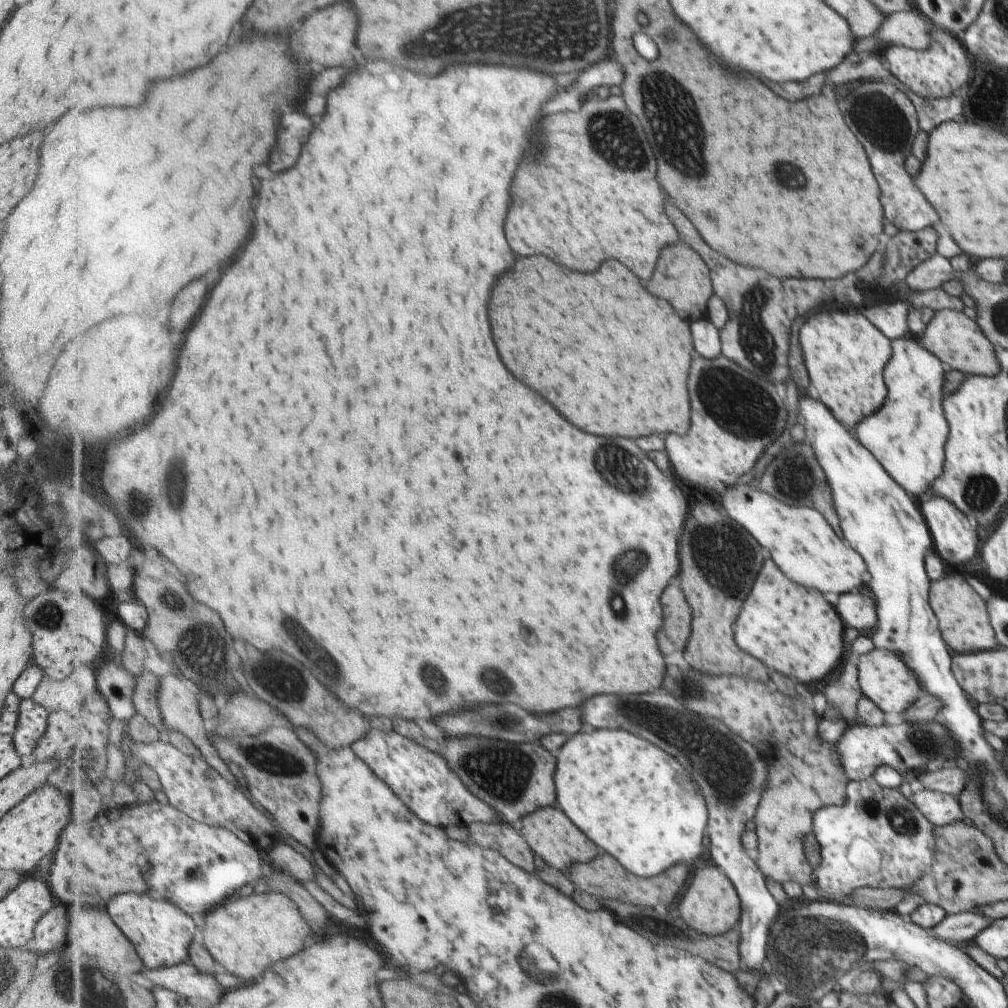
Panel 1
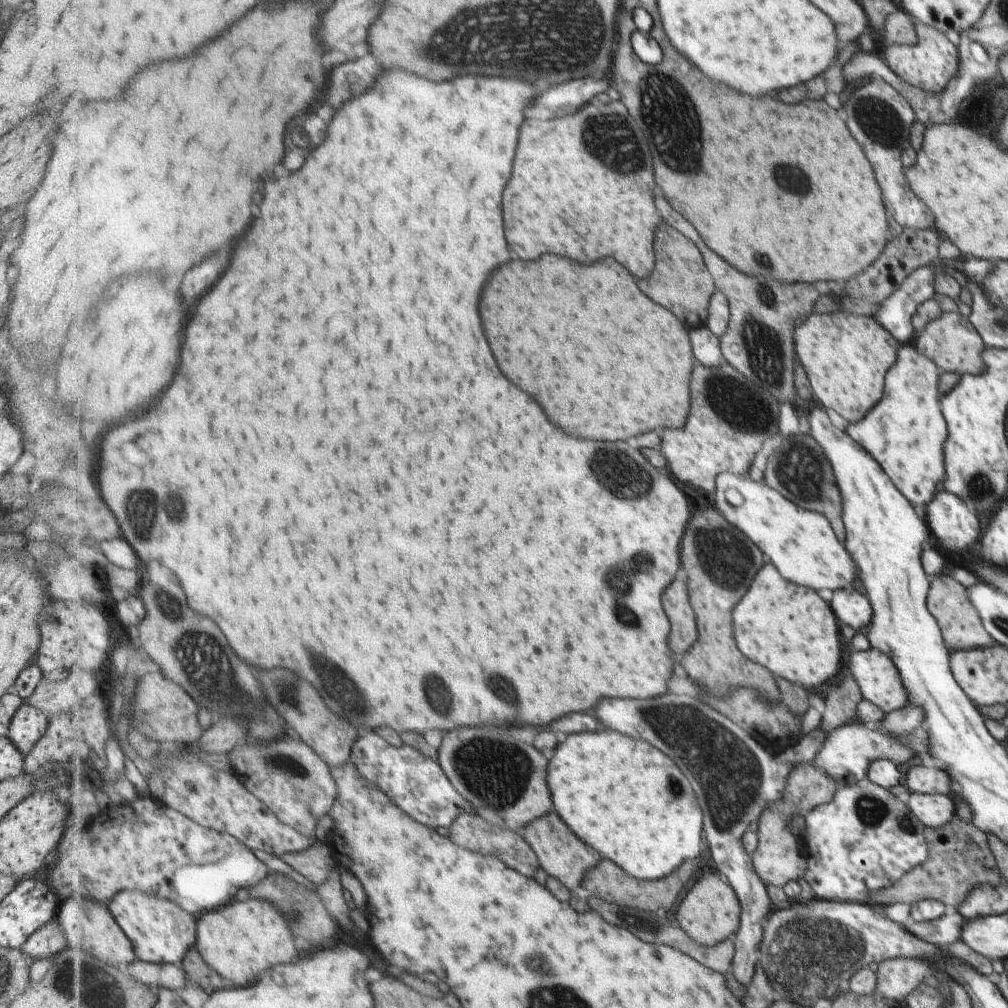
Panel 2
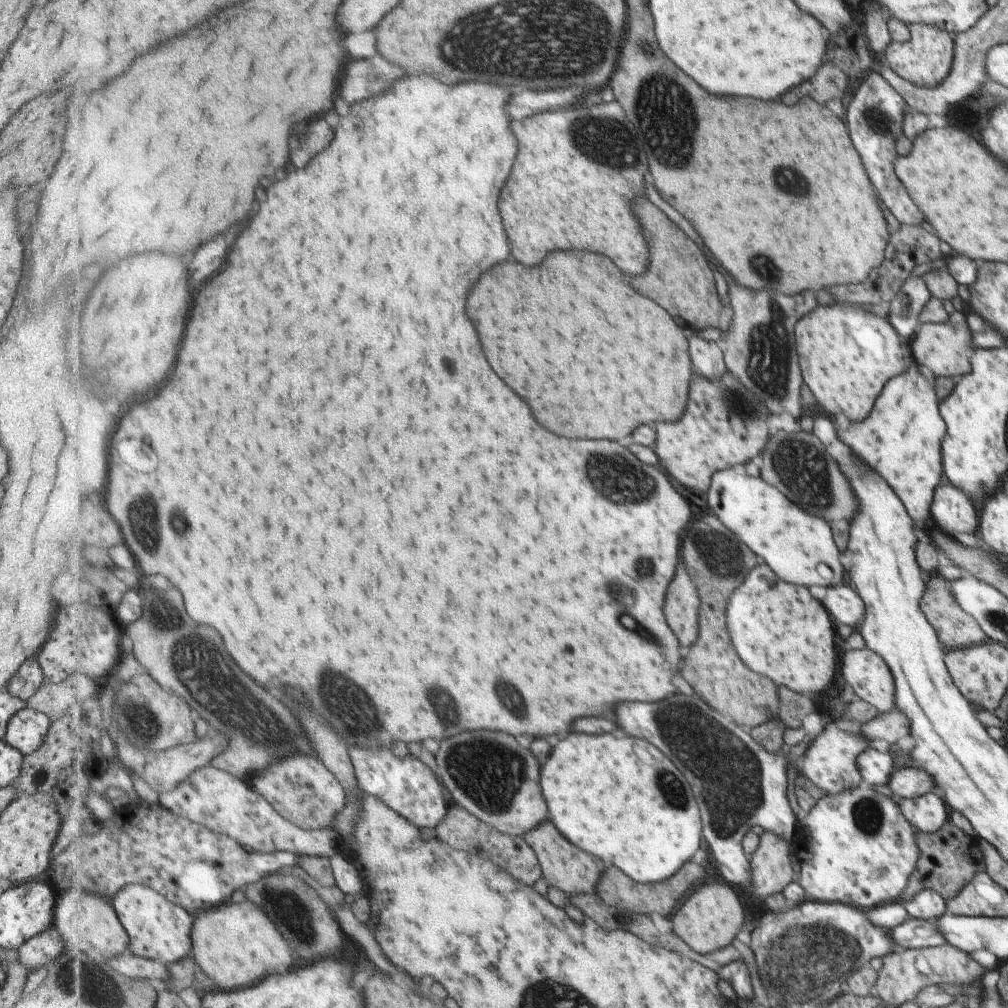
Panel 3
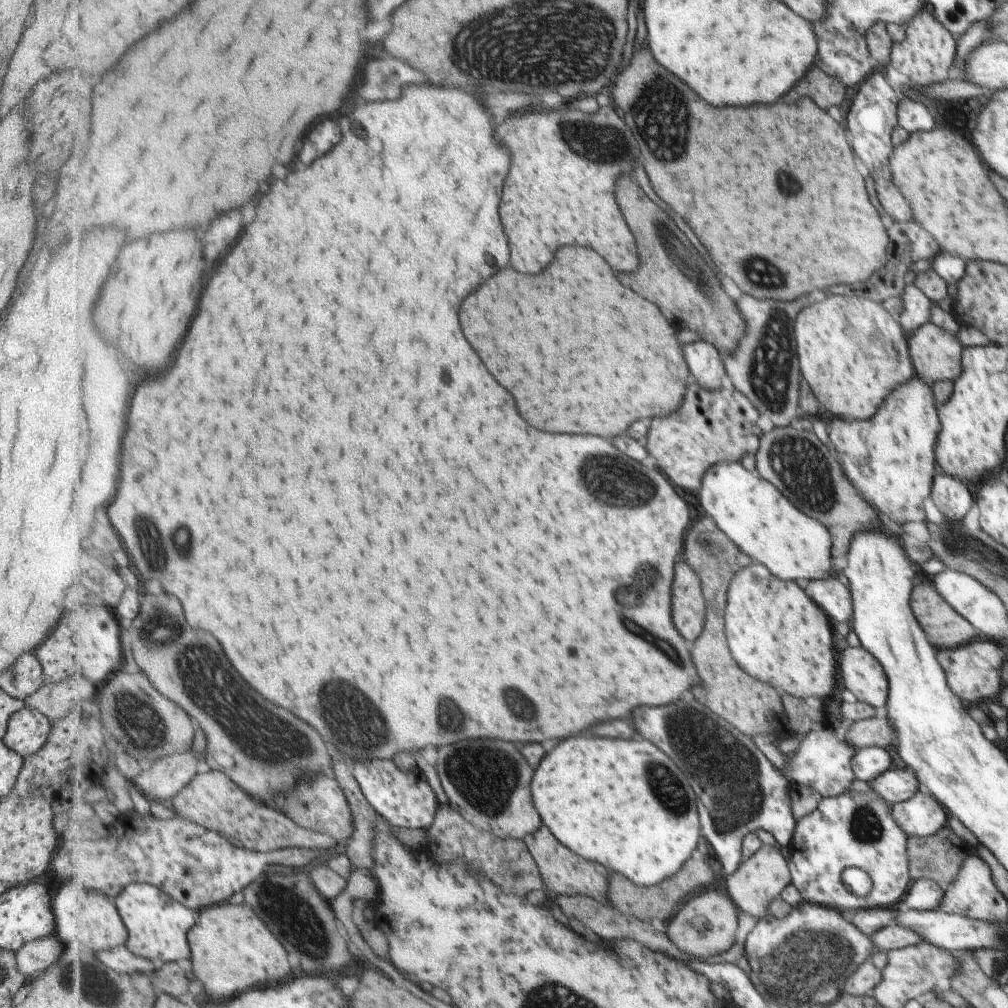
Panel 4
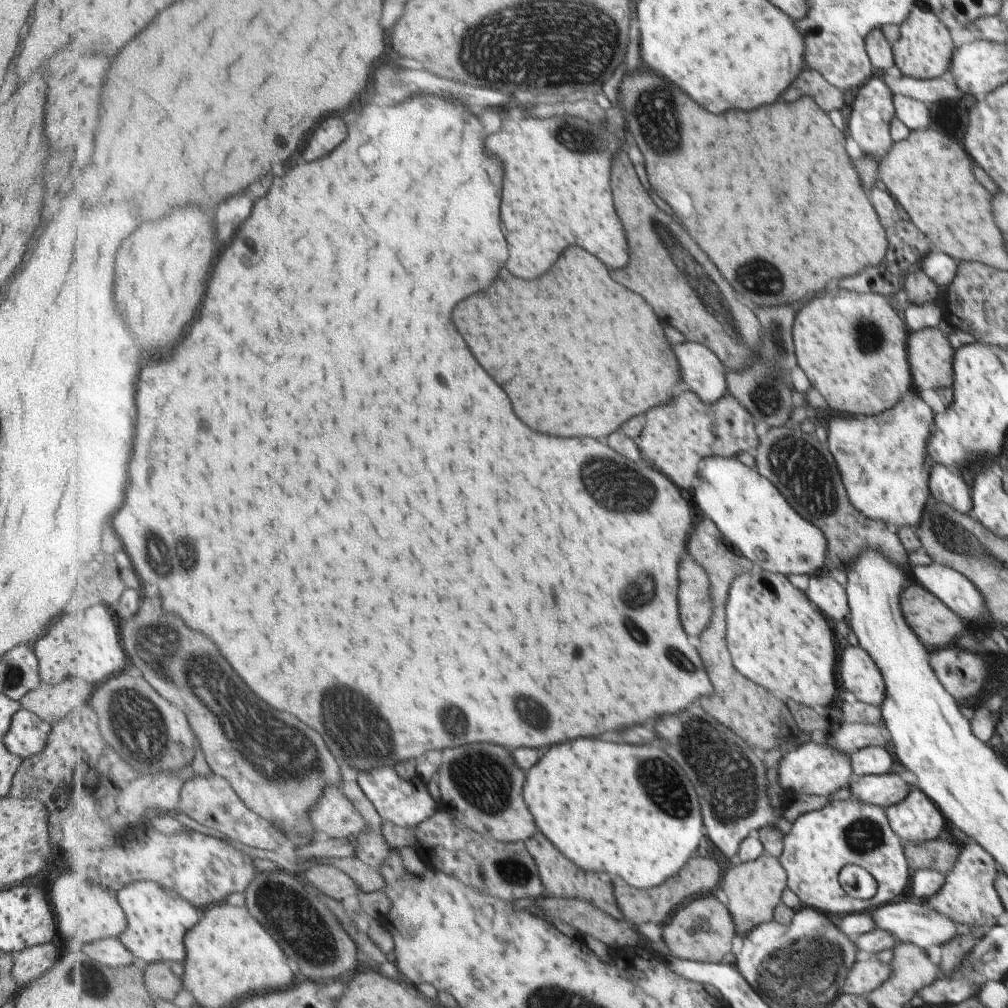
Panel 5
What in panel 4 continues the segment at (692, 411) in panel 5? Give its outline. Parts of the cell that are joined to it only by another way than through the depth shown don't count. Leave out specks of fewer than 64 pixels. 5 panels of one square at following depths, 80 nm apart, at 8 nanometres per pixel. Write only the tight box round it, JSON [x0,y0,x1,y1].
[644,379,761,490]

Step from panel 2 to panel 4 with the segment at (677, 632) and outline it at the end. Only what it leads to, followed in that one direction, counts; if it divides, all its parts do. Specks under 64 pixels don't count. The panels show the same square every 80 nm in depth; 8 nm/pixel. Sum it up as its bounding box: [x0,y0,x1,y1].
[672,560,708,645]

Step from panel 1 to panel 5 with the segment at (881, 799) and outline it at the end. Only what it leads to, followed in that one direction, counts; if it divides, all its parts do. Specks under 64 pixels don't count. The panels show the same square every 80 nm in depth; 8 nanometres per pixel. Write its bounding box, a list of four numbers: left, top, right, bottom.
[778,796,907,914]

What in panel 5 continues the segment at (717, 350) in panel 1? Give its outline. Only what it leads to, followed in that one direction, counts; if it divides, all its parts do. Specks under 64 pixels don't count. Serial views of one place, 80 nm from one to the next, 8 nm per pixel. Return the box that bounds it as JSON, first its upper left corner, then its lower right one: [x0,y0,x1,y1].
[673,340,729,403]

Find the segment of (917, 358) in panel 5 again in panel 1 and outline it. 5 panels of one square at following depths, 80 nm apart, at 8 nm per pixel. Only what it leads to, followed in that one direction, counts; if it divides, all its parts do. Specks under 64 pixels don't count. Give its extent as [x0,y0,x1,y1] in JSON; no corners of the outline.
[920,309,999,376]

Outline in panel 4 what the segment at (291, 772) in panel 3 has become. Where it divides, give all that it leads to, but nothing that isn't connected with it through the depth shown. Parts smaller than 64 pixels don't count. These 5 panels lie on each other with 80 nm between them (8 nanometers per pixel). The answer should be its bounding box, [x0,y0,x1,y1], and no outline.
[274,772,353,844]

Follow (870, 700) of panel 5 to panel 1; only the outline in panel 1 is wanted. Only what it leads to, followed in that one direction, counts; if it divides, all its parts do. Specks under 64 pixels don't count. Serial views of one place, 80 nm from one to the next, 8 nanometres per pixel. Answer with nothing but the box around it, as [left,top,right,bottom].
[853,650,922,714]

